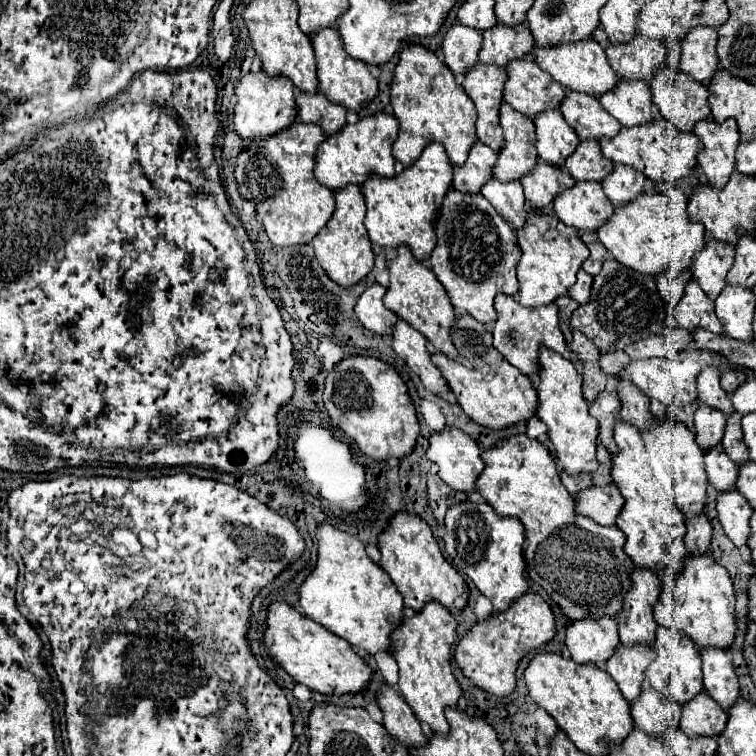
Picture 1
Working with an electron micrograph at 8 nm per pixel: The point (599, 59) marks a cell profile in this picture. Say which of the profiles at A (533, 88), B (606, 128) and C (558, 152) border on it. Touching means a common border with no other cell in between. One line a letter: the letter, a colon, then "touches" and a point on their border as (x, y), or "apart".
A: touches (547, 72)
B: touches (582, 93)
C: apart

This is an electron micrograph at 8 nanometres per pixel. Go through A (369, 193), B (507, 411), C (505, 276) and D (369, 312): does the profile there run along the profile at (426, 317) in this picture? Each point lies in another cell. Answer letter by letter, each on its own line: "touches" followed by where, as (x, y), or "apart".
A: touches (410, 252)
B: touches (453, 343)
C: touches (444, 290)
D: touches (388, 308)

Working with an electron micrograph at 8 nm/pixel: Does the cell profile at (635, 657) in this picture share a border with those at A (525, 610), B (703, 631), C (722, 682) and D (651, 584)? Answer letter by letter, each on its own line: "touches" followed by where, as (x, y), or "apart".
A: apart
B: apart
C: apart
D: touches (635, 645)

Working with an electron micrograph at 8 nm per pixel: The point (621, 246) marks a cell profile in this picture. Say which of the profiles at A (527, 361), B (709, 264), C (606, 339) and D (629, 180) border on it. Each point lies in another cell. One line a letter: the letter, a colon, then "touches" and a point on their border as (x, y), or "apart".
A: apart
B: touches (698, 253)
C: touches (632, 269)
D: touches (630, 202)

